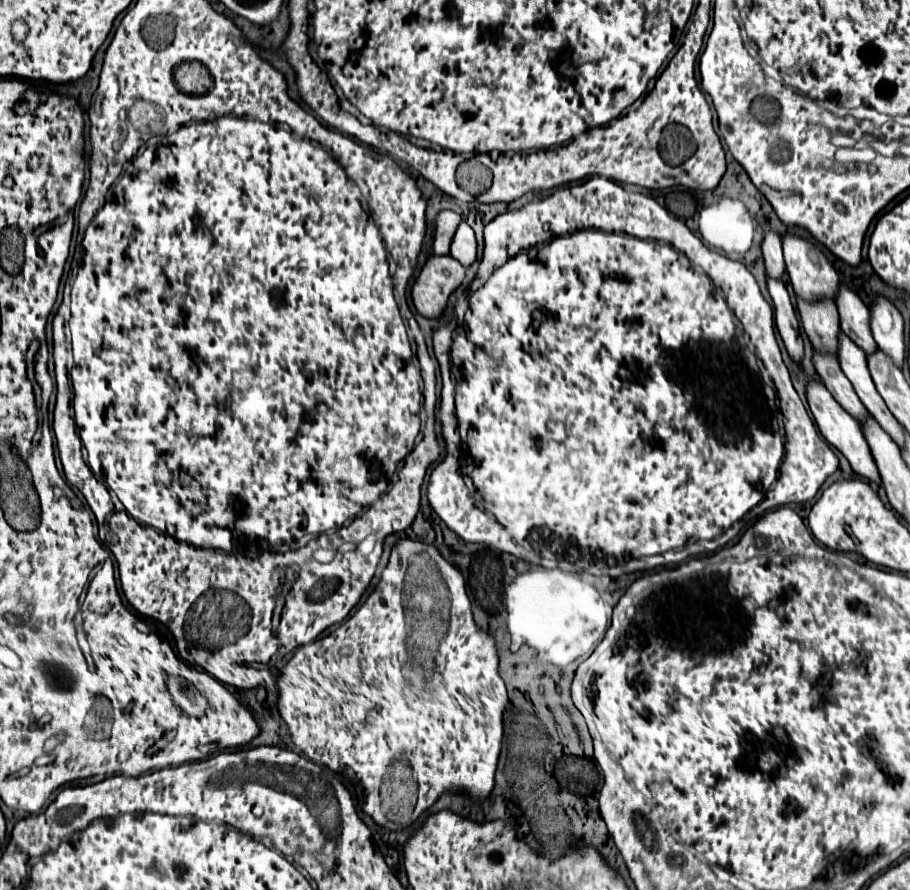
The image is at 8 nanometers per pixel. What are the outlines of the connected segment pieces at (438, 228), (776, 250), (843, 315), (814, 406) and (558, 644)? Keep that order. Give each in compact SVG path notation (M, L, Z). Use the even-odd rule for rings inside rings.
M439 211L435 217L435 235L433 235L433 253L437 255L447 255L449 253L449 243L451 237L461 223L461 217L453 211Z
M765 231L761 251L763 251L767 273L771 277L781 277L781 273L785 271L785 261L781 253L781 235L775 231Z
M839 283L835 293L835 305L839 311L839 327L851 337L865 353L873 353L877 349L871 331L869 331L869 309L861 301L861 297L849 289L845 283Z
M807 379L807 385L805 385L805 395L807 395L807 403L809 403L809 409L815 417L815 423L821 431L821 435L833 445L837 447L851 463L853 471L871 479L871 481L881 481L879 479L879 473L877 473L877 467L875 467L875 461L871 457L871 451L869 451L869 445L863 437L863 431L859 427L859 421L855 421L849 413L843 413L843 409L839 409L839 403L835 401L835 397L831 397L831 393L827 393L825 385L817 379Z
M535 569L517 575L505 589L507 629L511 635L511 651L529 645L537 651L537 659L567 667L579 657L595 651L607 631L607 609L599 591L581 581L575 573L561 569Z

